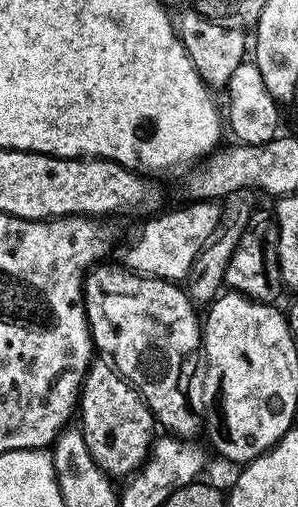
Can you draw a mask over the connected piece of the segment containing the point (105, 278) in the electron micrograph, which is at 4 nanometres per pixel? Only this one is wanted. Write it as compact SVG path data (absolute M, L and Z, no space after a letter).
M105 265L92 267L85 275L83 286L85 318L89 322L89 335L93 337L96 353L112 364L141 393L141 398L148 404L158 427L166 426L170 435L179 438L196 439L197 418L189 407L189 381L197 366L197 354L199 358L199 351L202 349L203 326L199 321L199 314L197 318L193 311L193 300L176 282L134 274L128 268L116 270L113 266Z

